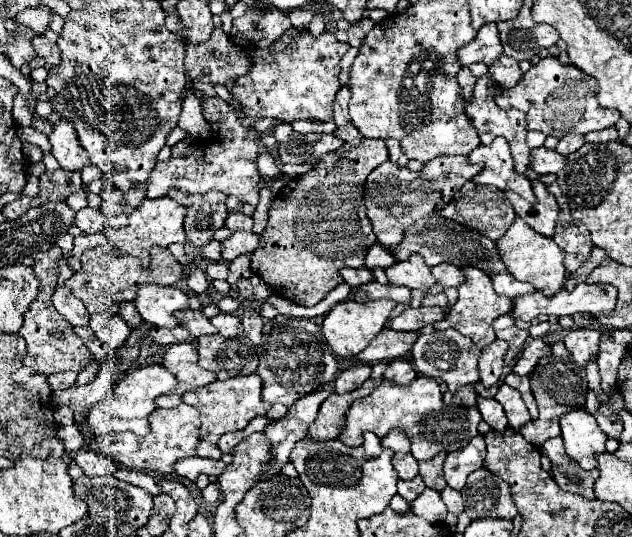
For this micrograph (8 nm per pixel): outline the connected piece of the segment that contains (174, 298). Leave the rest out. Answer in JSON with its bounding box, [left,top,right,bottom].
[135,284,189,328]

